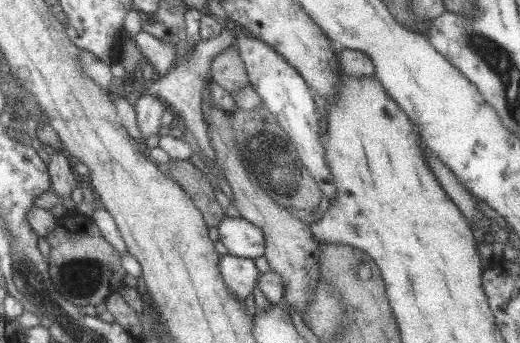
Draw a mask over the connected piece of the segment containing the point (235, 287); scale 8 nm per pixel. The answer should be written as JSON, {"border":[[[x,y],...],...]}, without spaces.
{"border":[[[227,253],[221,255],[218,268],[227,289],[237,300],[244,300],[253,293],[260,271],[253,258],[240,258]]]}

